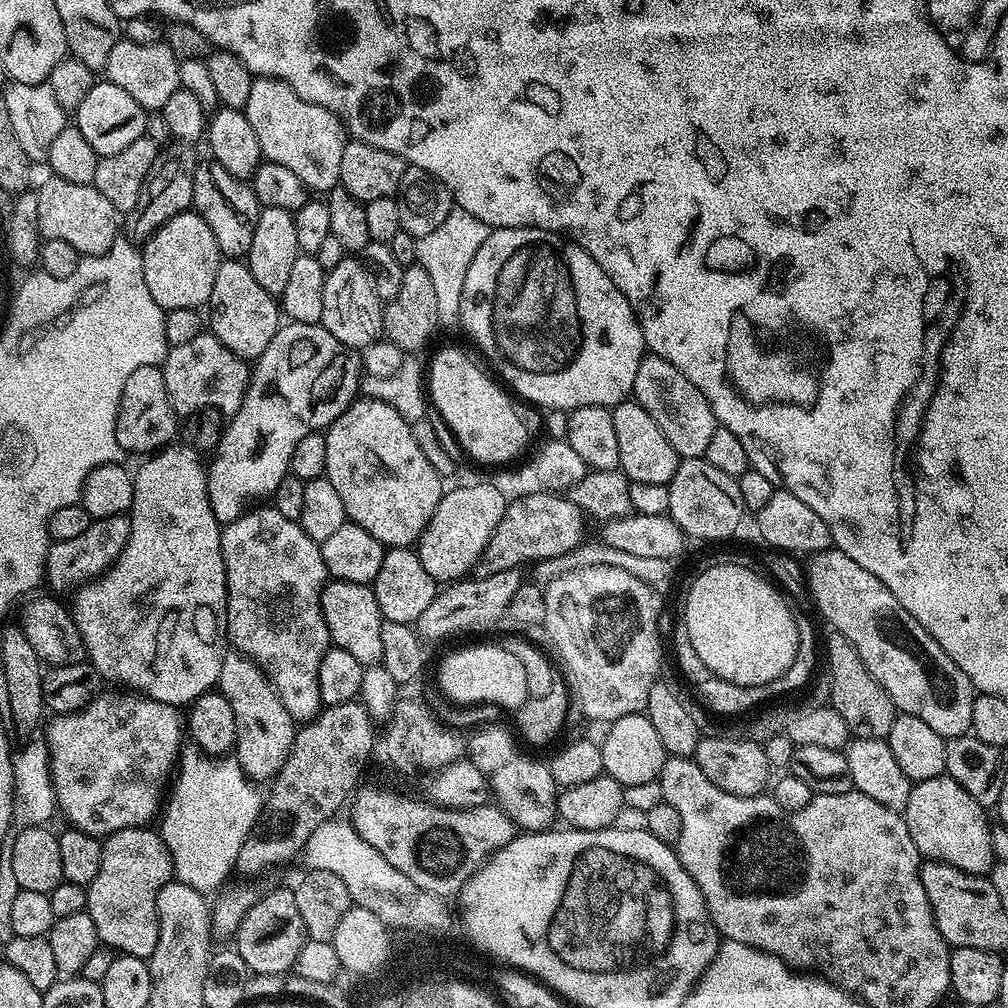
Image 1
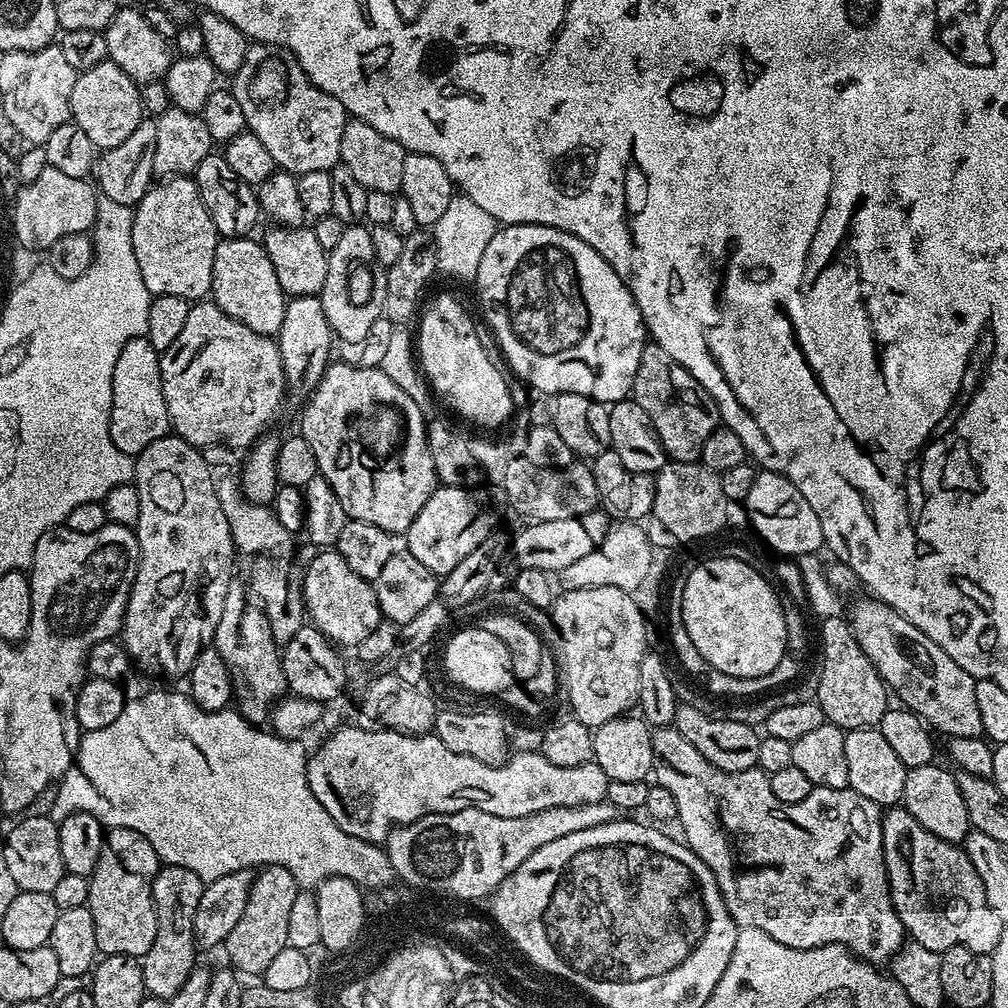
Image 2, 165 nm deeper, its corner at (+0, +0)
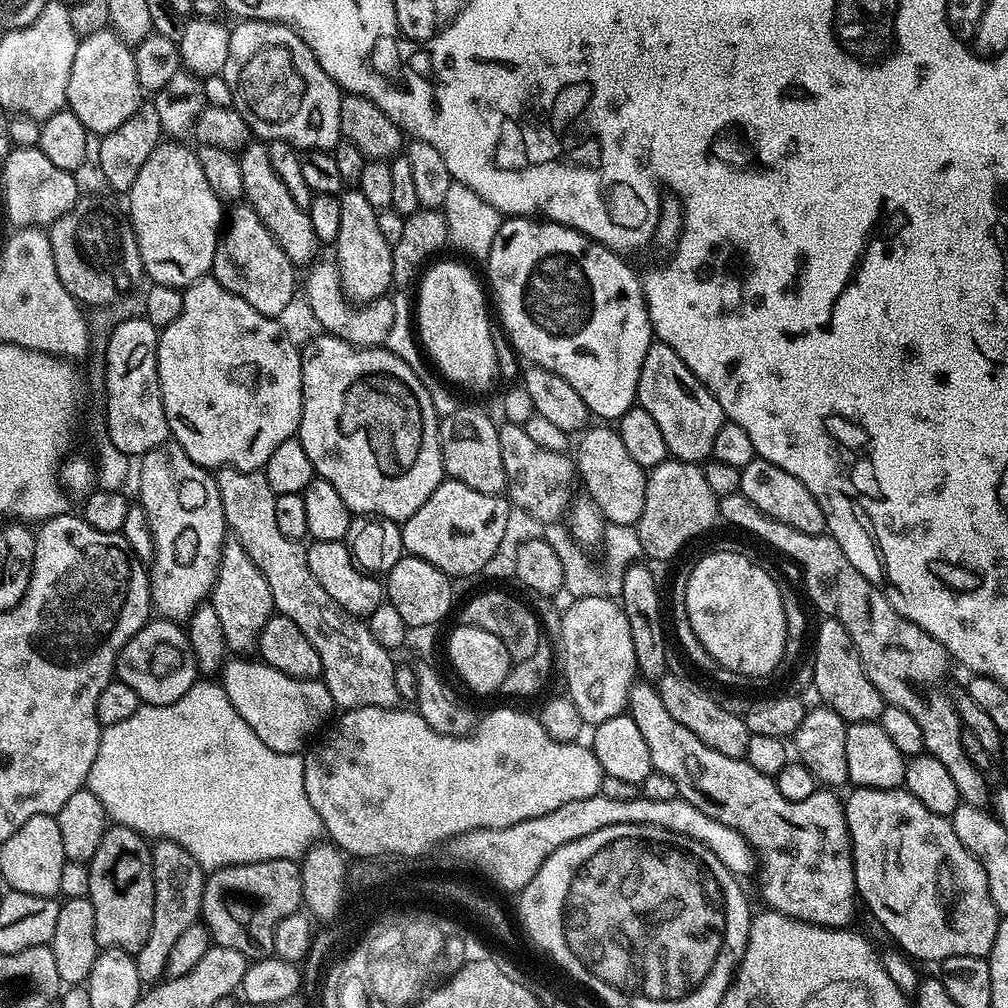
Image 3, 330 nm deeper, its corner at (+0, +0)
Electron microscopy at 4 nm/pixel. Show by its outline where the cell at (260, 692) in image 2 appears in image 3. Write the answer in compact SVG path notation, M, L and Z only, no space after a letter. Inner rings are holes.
M234 538L225 543L220 555L220 565L212 587L210 603L218 614L229 653L255 653L260 643L260 631L274 615L272 595L270 586L266 586L266 578L262 570L254 566L250 554L246 554L246 550L242 550L242 546Z

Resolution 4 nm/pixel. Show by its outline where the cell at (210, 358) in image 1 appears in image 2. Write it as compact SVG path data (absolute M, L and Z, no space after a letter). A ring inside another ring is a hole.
M208 298L191 305L181 333L179 333L178 338L175 338L170 347L161 355L160 373L162 374L162 394L166 398L168 416L172 419L171 431L175 435L181 436L186 442L195 444L201 450L210 447L212 444L225 444L233 450L239 450L239 448L241 450L247 450L251 448L257 440L261 439L269 431L268 423L275 418L276 411L279 410L280 403L284 400L284 392L286 393L284 363L280 357L279 343L273 337L263 336L254 330L250 330L250 326L242 326L242 322L230 318L230 314L226 314L216 303Z

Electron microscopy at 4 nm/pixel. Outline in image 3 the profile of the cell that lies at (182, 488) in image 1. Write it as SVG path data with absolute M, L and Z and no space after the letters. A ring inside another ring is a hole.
M175 442L154 446L154 450L139 457L138 464L140 464L138 503L144 507L154 542L150 561L151 607L155 611L157 608L160 611L157 613L163 619L184 622L196 608L211 597L220 565L220 555L226 543L224 511L216 477L209 469L193 462L186 454L186 450L182 450L182 446Z

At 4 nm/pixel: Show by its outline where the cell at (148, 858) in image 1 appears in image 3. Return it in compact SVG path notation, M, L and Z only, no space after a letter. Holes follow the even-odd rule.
M119 826L109 827L102 846L88 864L90 894L94 906L94 934L100 948L117 948L136 953L146 946L154 922L154 870L149 841L139 832Z

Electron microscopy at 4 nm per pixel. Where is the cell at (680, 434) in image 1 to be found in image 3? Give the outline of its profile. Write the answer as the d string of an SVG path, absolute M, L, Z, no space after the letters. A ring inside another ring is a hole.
M654 342L646 350L636 399L639 407L644 408L660 427L669 457L686 463L704 462L711 457L714 437L726 422L724 411L718 406L714 394L706 390L704 383L690 371L686 362L682 362L682 358L678 358L678 354L674 354L674 350L670 350L670 346Z

